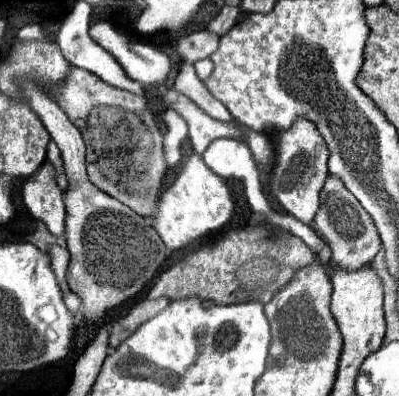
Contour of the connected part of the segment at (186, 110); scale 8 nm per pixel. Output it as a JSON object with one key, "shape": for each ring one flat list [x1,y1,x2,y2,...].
{"shape":[[161,88,161,94,163,94,163,100,165,100,167,108,173,108,175,112,179,112,187,120,189,140,191,140,191,146,197,154,203,154,205,148,215,138,235,138,235,140,245,138,245,132,237,122,213,120,211,116,201,112,187,96,183,96,175,90]]}

